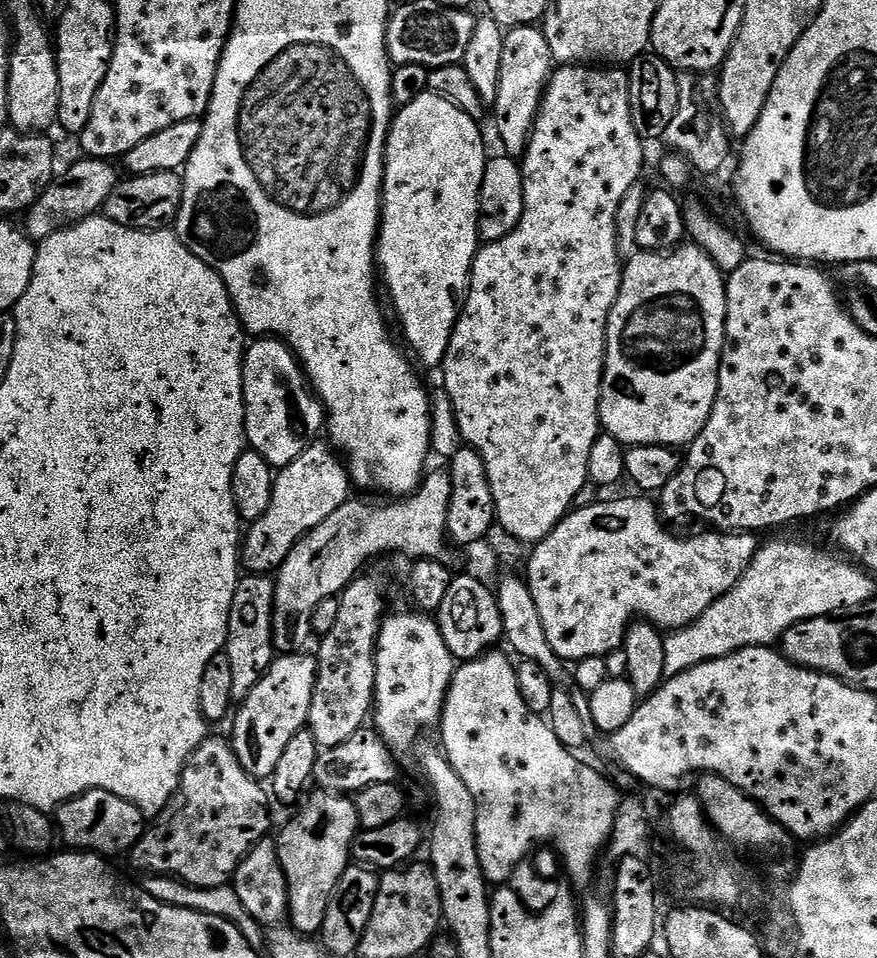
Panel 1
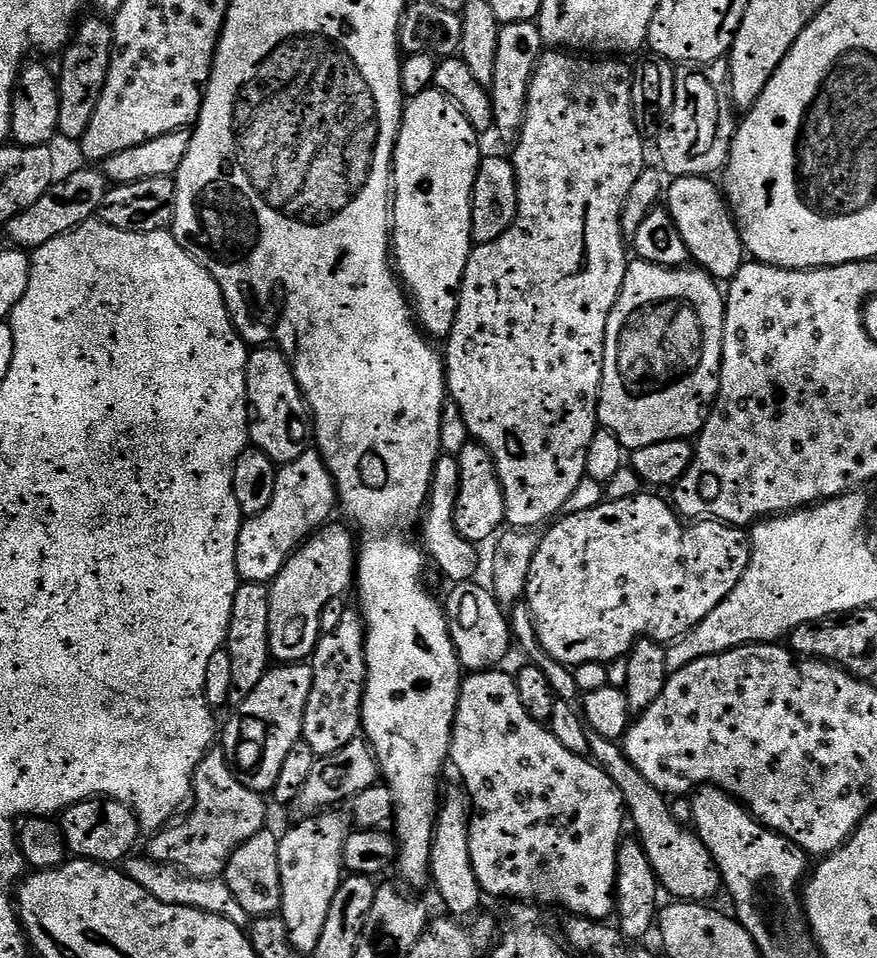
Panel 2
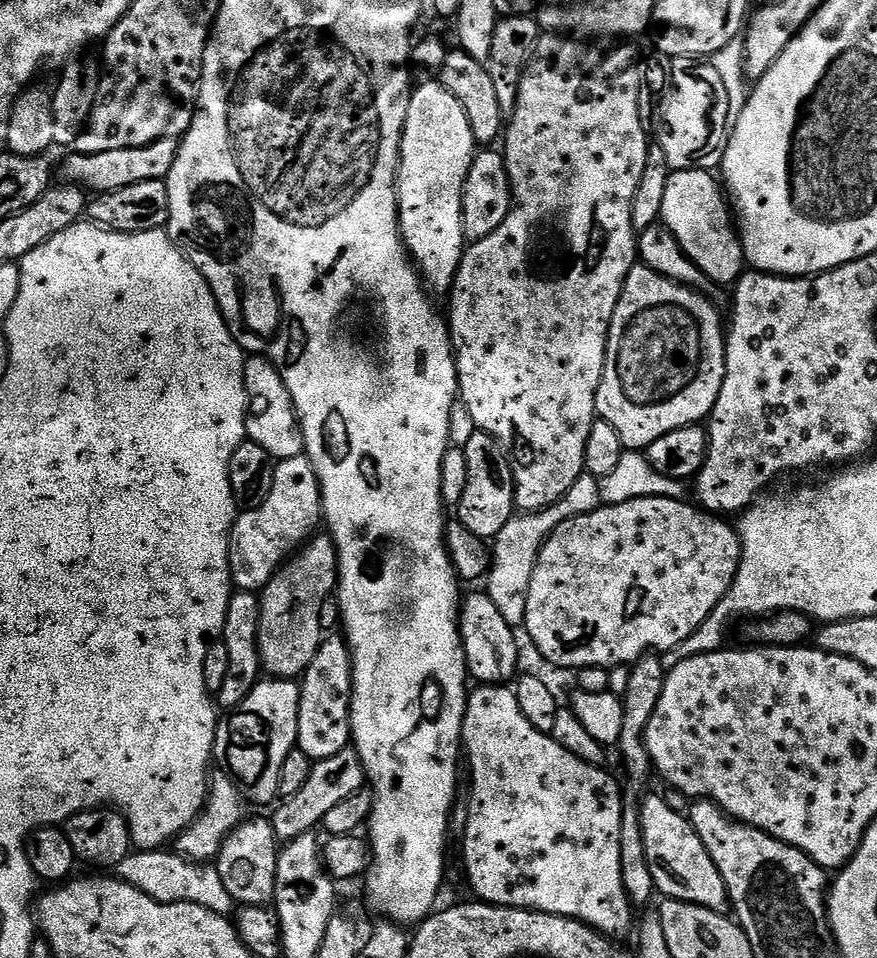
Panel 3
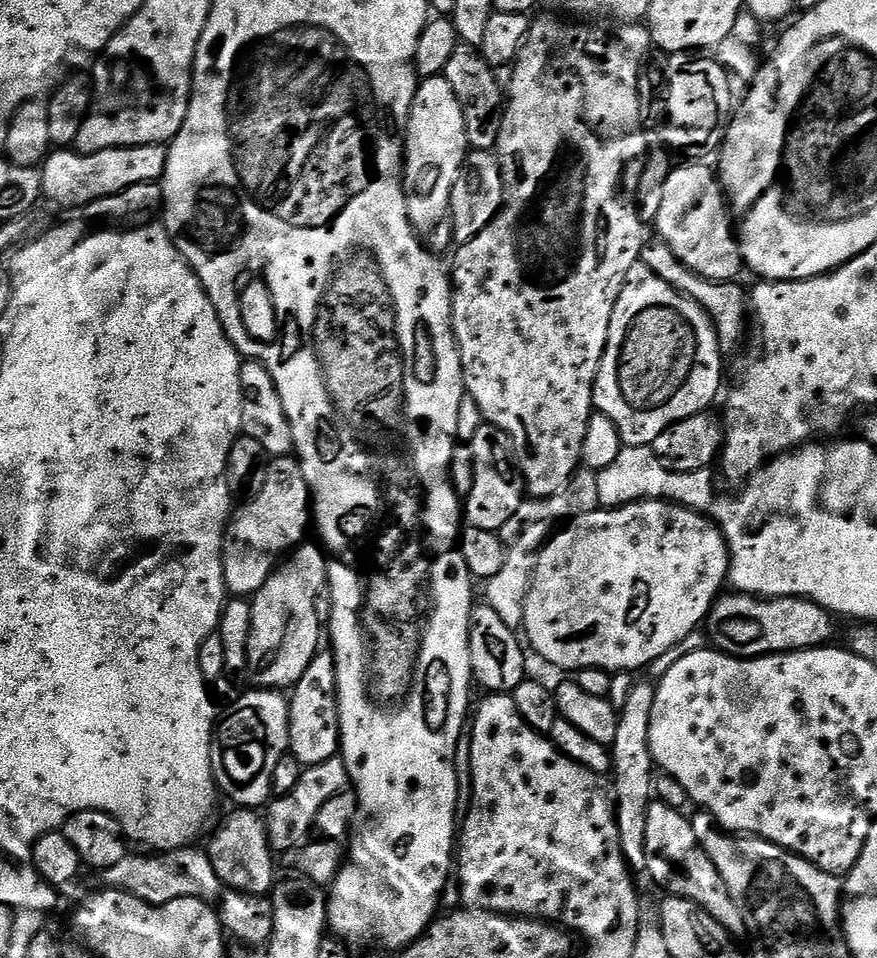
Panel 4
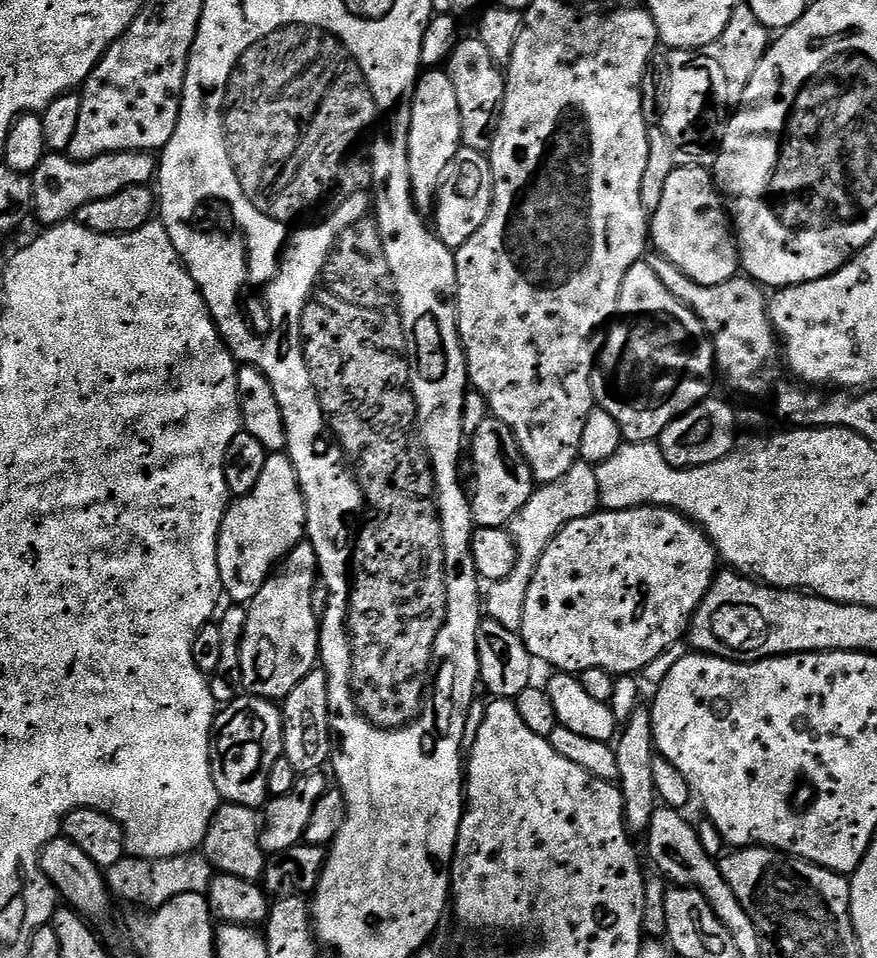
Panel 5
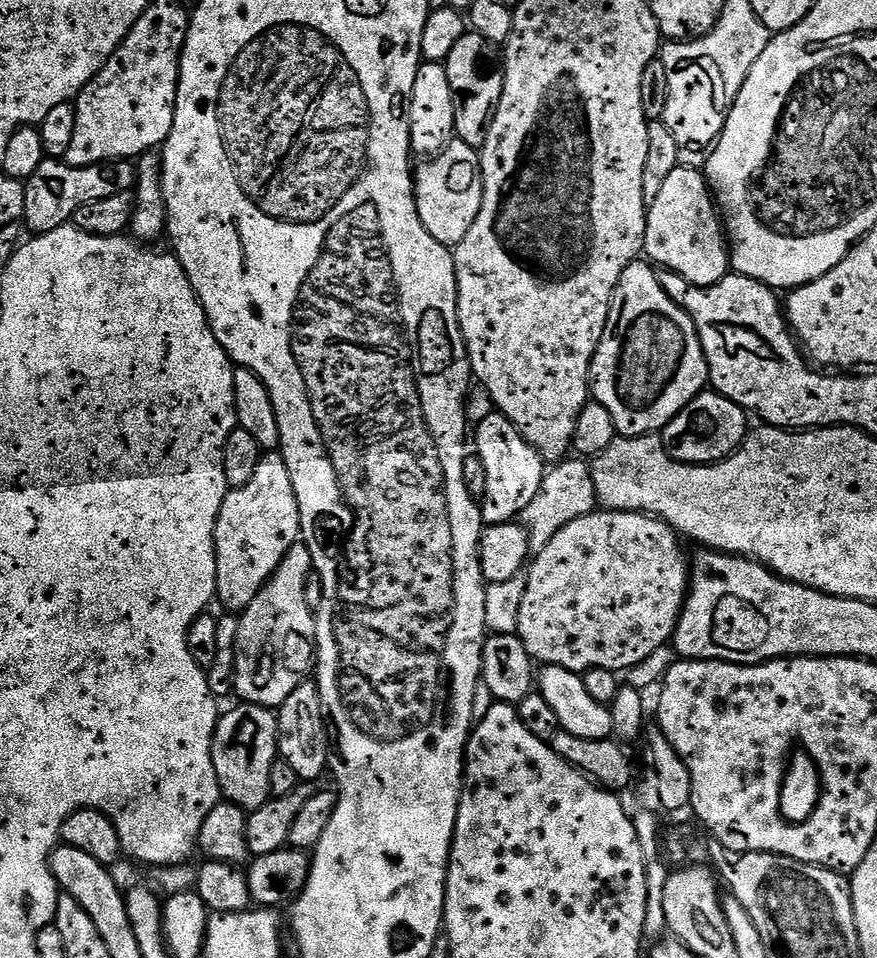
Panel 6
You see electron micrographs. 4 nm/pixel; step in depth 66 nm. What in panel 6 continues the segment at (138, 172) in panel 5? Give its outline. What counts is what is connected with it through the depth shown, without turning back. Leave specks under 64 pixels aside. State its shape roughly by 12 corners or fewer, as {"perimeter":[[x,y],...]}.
{"perimeter":[[46,158],[24,185],[32,234],[59,233],[86,202],[136,187],[132,160]]}

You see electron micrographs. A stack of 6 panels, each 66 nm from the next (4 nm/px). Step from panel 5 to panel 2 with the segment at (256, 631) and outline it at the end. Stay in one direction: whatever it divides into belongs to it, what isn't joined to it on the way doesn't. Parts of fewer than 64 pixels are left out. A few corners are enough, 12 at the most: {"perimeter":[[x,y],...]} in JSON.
{"perimeter":[[323,525],[270,581],[268,651],[307,661],[353,587],[353,529]]}

